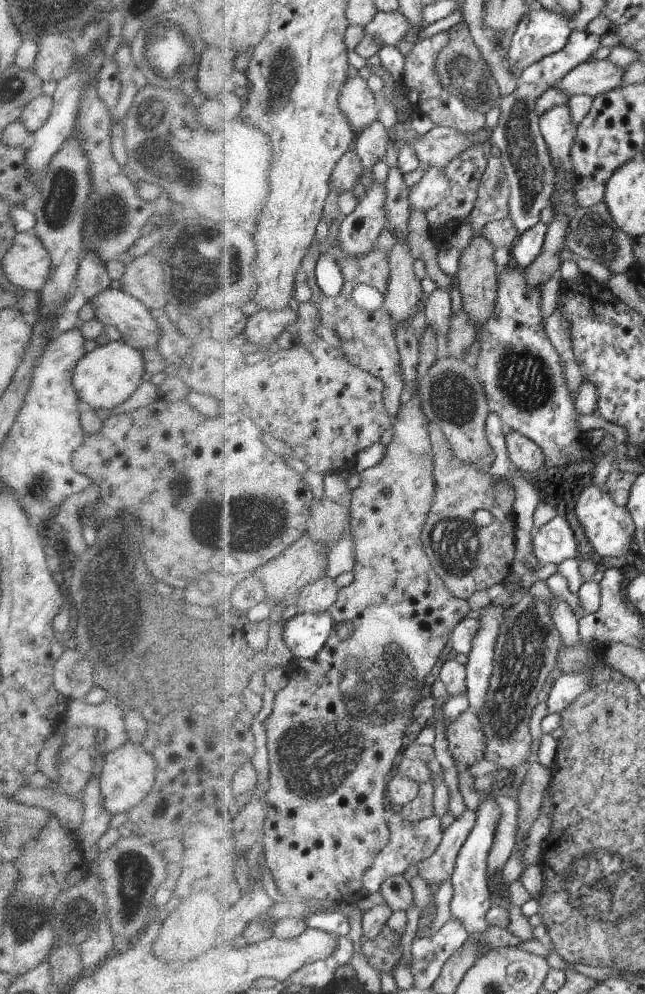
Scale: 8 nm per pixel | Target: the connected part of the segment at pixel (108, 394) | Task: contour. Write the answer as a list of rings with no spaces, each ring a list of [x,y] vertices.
[[[110,341],[86,353],[73,372],[72,388],[76,396],[92,406],[97,412],[112,410],[130,398],[142,384],[144,358],[141,351],[125,344],[124,341]]]

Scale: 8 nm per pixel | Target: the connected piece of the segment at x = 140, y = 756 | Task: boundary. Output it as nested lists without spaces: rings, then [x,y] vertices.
[[[126,740],[120,748],[105,756],[103,769],[98,773],[104,808],[112,815],[128,812],[148,796],[154,786],[156,773],[157,761],[153,754],[148,753],[142,745]]]

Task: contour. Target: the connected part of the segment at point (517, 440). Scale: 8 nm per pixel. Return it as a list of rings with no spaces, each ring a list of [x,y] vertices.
[[[506,430],[505,441],[512,467],[516,470],[535,472],[545,465],[542,449],[523,434]]]

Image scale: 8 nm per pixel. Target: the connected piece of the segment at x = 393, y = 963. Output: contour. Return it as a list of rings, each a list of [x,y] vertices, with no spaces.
[[[390,925],[384,928],[384,934],[378,936],[376,940],[363,936],[361,944],[363,945],[363,954],[369,961],[369,964],[378,972],[394,972],[402,960],[402,949],[400,947],[402,935],[390,928]]]

